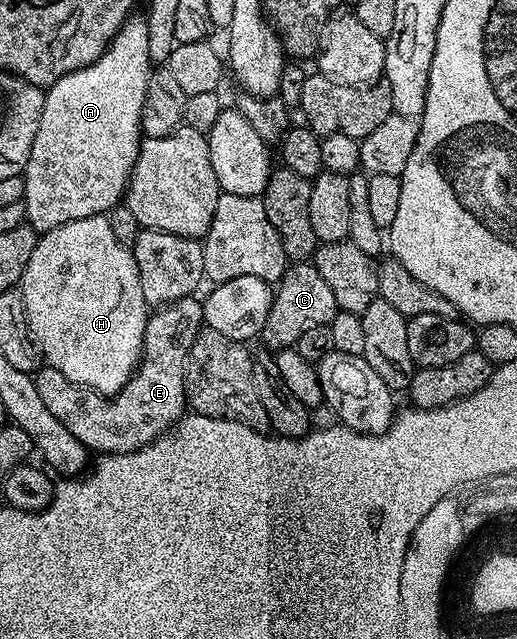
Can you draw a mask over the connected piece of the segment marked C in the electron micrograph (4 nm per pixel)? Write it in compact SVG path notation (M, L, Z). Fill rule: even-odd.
M293 262L275 288L262 342L269 349L291 347L303 340L311 327L316 327L319 323L331 324L337 310L334 293L330 290L330 285L326 285L322 273L318 273L318 269L311 262Z

